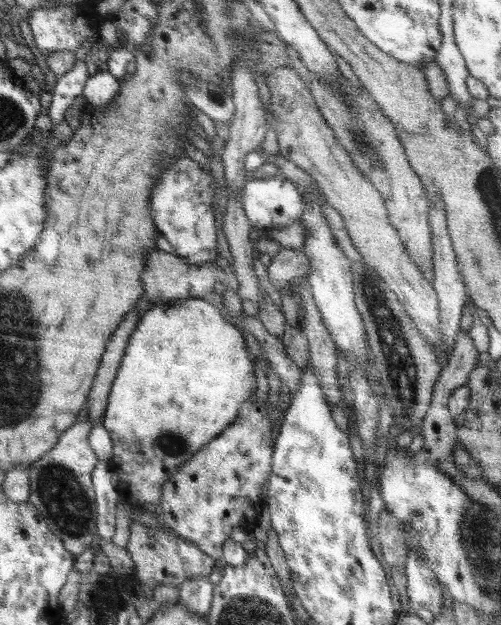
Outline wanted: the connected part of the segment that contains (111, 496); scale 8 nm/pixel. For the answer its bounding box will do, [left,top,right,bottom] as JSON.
[91,462,120,543]

